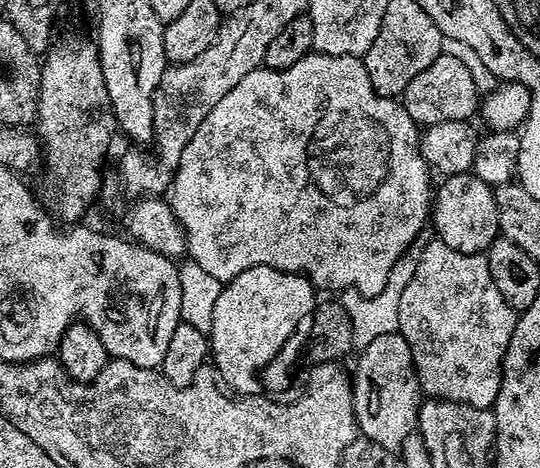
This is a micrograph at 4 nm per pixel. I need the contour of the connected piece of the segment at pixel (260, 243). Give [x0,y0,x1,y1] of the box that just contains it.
[170,52,434,296]

